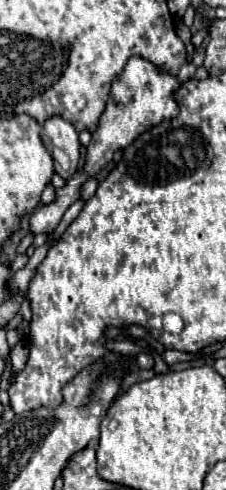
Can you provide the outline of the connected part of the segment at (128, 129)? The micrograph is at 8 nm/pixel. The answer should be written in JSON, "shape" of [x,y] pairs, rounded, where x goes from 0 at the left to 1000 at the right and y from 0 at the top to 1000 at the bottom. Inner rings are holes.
{"shape":[[[580,116],[544,145],[491,173],[473,218],[438,243],[438,259],[385,300],[385,341],[438,349],[465,333],[500,324],[509,308],[562,304],[624,271],[659,267],[712,247],[748,247],[792,231],[792,206],[774,202],[783,182],[810,169],[783,153],[757,153],[633,116]]]}

